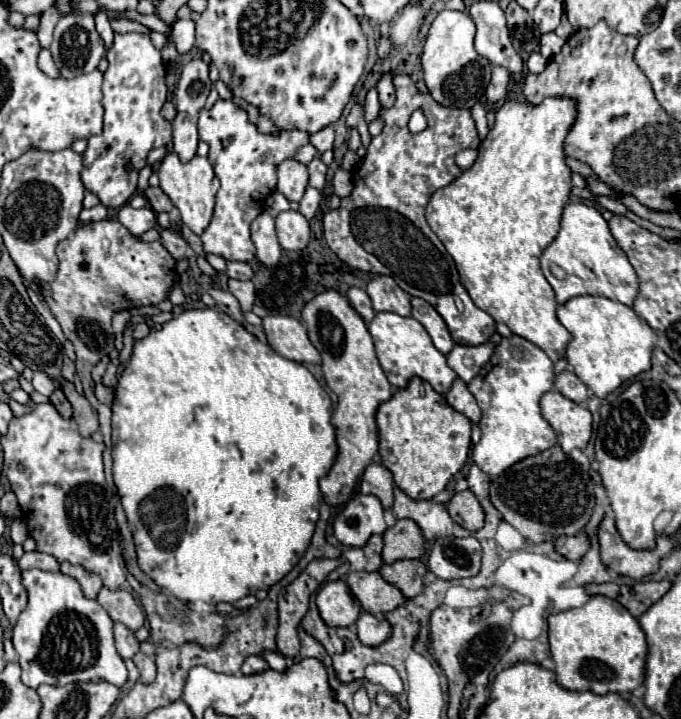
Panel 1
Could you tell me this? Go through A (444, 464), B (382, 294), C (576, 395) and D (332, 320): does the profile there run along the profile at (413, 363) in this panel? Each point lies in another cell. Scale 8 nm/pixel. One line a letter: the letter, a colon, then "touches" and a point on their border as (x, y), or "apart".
A: touches (426, 381)
B: touches (394, 313)
C: apart
D: touches (376, 356)

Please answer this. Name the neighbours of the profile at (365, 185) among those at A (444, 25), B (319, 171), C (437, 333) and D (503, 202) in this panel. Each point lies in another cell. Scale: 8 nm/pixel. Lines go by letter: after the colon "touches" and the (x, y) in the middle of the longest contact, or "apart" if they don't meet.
A: touches (445, 105)
B: apart
C: touches (438, 313)
D: touches (450, 254)

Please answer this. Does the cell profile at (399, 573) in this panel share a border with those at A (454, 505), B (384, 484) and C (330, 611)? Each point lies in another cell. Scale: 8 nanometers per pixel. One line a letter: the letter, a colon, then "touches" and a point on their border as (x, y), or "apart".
A: apart
B: apart
C: apart

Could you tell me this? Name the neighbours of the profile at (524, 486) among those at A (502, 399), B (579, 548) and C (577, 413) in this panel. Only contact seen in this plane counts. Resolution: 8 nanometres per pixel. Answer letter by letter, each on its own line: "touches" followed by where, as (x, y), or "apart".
A: touches (522, 459)
B: touches (569, 535)
C: touches (562, 449)

